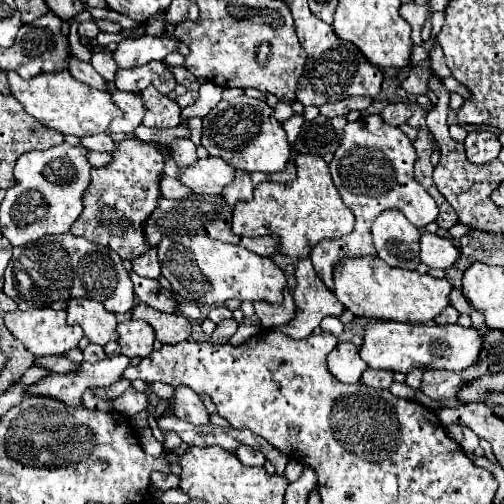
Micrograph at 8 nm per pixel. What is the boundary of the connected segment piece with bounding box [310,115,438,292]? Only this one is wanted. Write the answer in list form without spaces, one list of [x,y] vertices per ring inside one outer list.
[[[364,115],[358,121],[348,123],[344,127],[344,137],[330,163],[330,173],[340,191],[344,205],[352,213],[356,213],[356,227],[352,235],[337,239],[323,239],[312,249],[312,255],[310,255],[316,275],[324,281],[324,285],[330,291],[335,291],[333,271],[334,265],[340,259],[376,255],[370,227],[374,219],[386,209],[402,211],[406,219],[412,219],[412,223],[418,229],[424,229],[428,223],[436,221],[438,207],[434,199],[412,177],[414,161],[416,161],[416,151],[410,139],[402,133],[400,127],[392,127],[384,123],[378,115]]]

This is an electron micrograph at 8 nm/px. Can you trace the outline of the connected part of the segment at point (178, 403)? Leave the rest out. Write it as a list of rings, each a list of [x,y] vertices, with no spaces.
[[[188,387],[174,389],[172,401],[174,405],[168,411],[178,415],[182,421],[188,421],[192,425],[210,425],[210,413],[206,411],[204,403],[200,401],[200,397],[196,397],[192,389]]]

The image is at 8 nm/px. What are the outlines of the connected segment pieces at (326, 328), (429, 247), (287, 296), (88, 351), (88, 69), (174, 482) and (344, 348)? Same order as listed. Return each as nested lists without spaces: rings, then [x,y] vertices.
[[[326,317],[322,323],[320,323],[322,331],[324,333],[332,333],[332,335],[340,335],[344,331],[344,325],[340,323],[338,317]]]
[[[422,233],[420,237],[420,259],[432,269],[450,269],[458,259],[460,251],[446,237],[434,233]]]
[[[284,289],[284,301],[280,305],[256,301],[254,309],[256,309],[256,315],[258,315],[260,323],[266,329],[274,329],[278,325],[284,325],[292,319],[292,315],[296,315],[296,305],[294,305],[294,299],[292,299],[292,293],[289,289]]]
[[[88,345],[86,349],[84,349],[84,361],[88,361],[88,363],[96,363],[96,361],[102,361],[102,359],[106,359],[106,353],[104,353],[104,349],[100,347],[100,345]]]
[[[72,57],[72,59],[68,59],[68,71],[70,71],[70,75],[72,75],[74,79],[78,79],[78,81],[90,85],[90,87],[96,87],[96,89],[106,91],[106,81],[104,81],[104,77],[100,77],[90,63],[84,63],[84,61]]]
[[[154,471],[150,475],[150,489],[156,493],[164,493],[168,489],[174,489],[174,487],[178,487],[178,483],[180,483],[178,475],[166,475],[162,471]]]
[[[338,343],[330,353],[328,353],[328,371],[340,381],[340,383],[356,383],[362,375],[362,371],[368,365],[364,359],[358,355],[356,345],[352,343]]]

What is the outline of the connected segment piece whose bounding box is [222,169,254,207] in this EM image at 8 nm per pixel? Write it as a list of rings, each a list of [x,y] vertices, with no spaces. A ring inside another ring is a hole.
[[[238,169],[236,171],[236,179],[232,181],[232,185],[228,185],[228,191],[224,191],[224,199],[228,205],[236,205],[238,201],[242,199],[252,199],[252,191],[254,191],[254,185],[252,185],[252,177],[248,171],[244,169]]]

